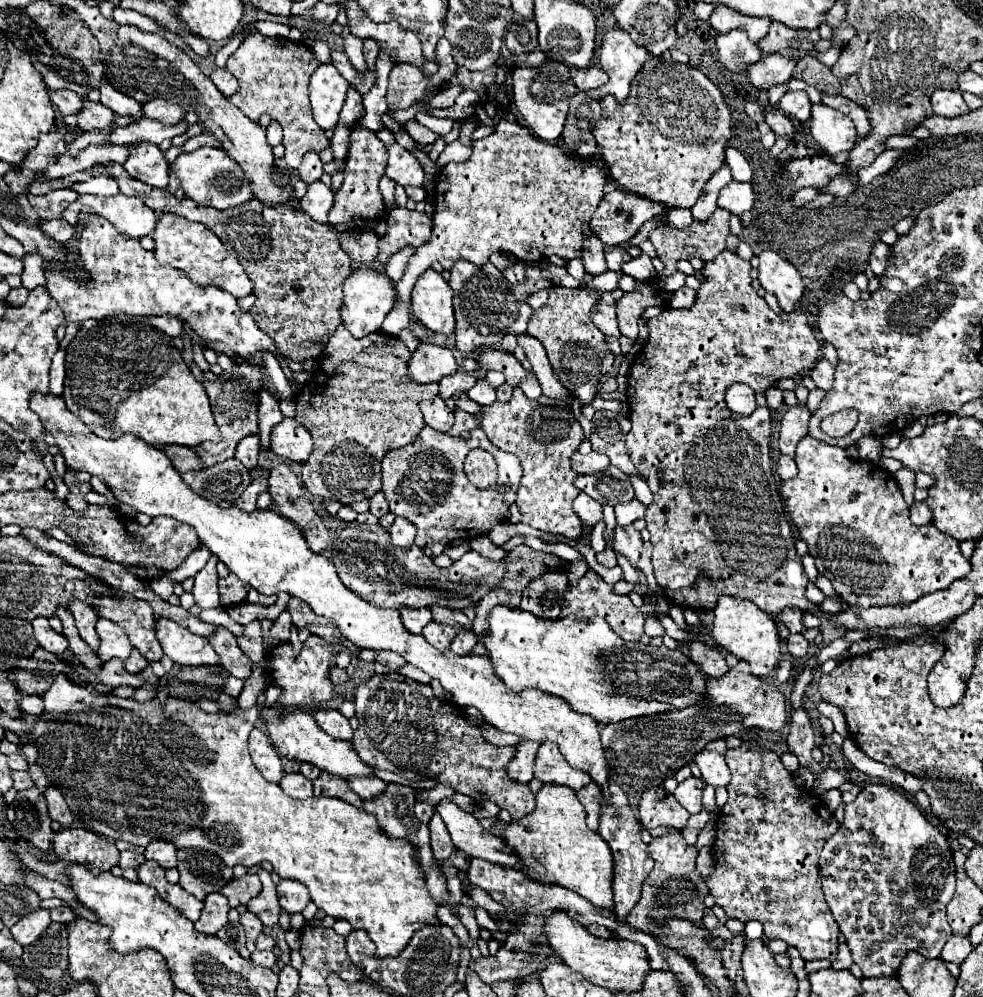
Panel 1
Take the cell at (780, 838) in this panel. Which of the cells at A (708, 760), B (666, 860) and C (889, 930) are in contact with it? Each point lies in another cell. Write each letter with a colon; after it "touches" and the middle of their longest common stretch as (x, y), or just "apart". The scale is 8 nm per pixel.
A: touches (728, 769)
B: touches (706, 885)
C: touches (821, 881)

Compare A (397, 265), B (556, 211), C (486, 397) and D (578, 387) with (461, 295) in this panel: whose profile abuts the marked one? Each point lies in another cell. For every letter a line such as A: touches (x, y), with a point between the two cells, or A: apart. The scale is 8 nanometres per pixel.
A: apart
B: touches (467, 261)
C: apart
D: touches (527, 324)

